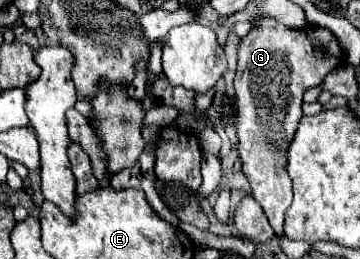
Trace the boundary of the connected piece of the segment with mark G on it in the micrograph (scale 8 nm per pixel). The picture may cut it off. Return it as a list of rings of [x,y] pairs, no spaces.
[[[269,17],[253,19],[253,29],[237,45],[237,73],[233,79],[237,97],[237,149],[243,161],[243,173],[251,185],[251,195],[263,207],[277,235],[283,233],[283,215],[293,199],[285,169],[285,151],[303,117],[303,93],[321,85],[341,63],[343,49],[329,29],[295,29]]]

